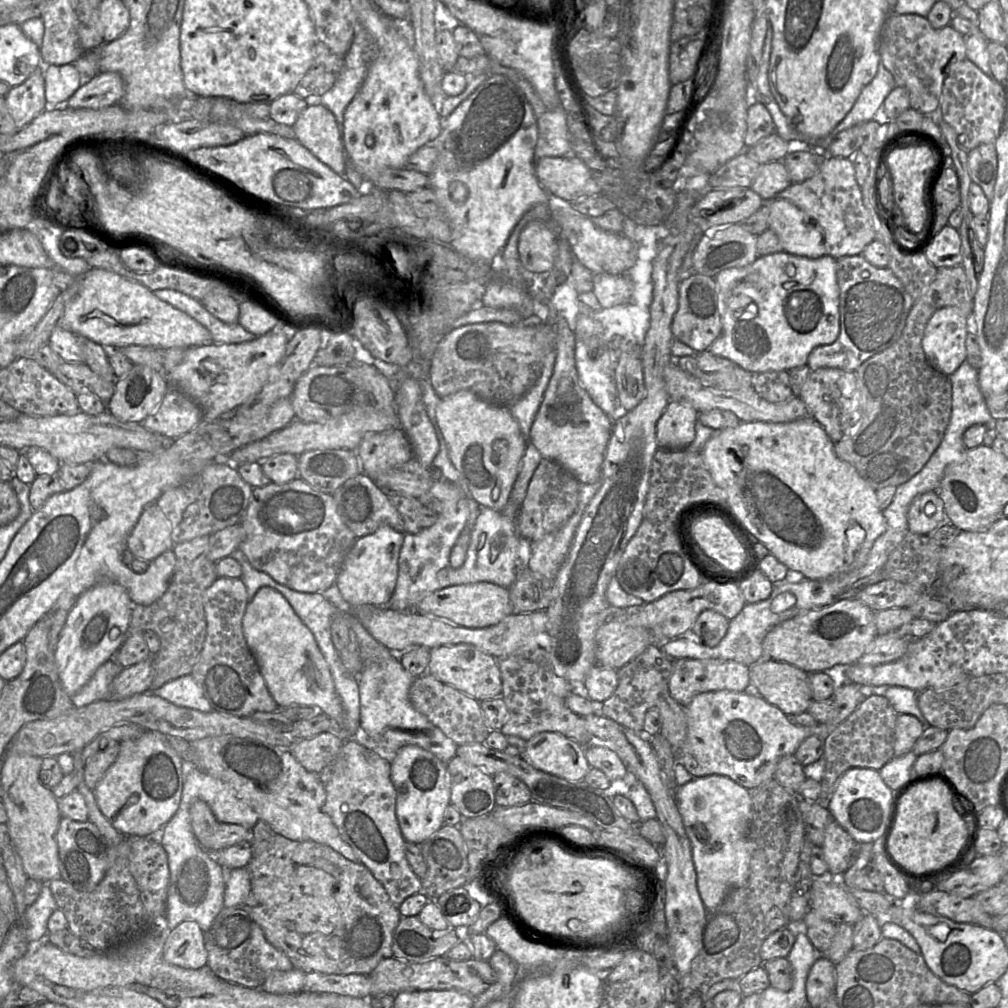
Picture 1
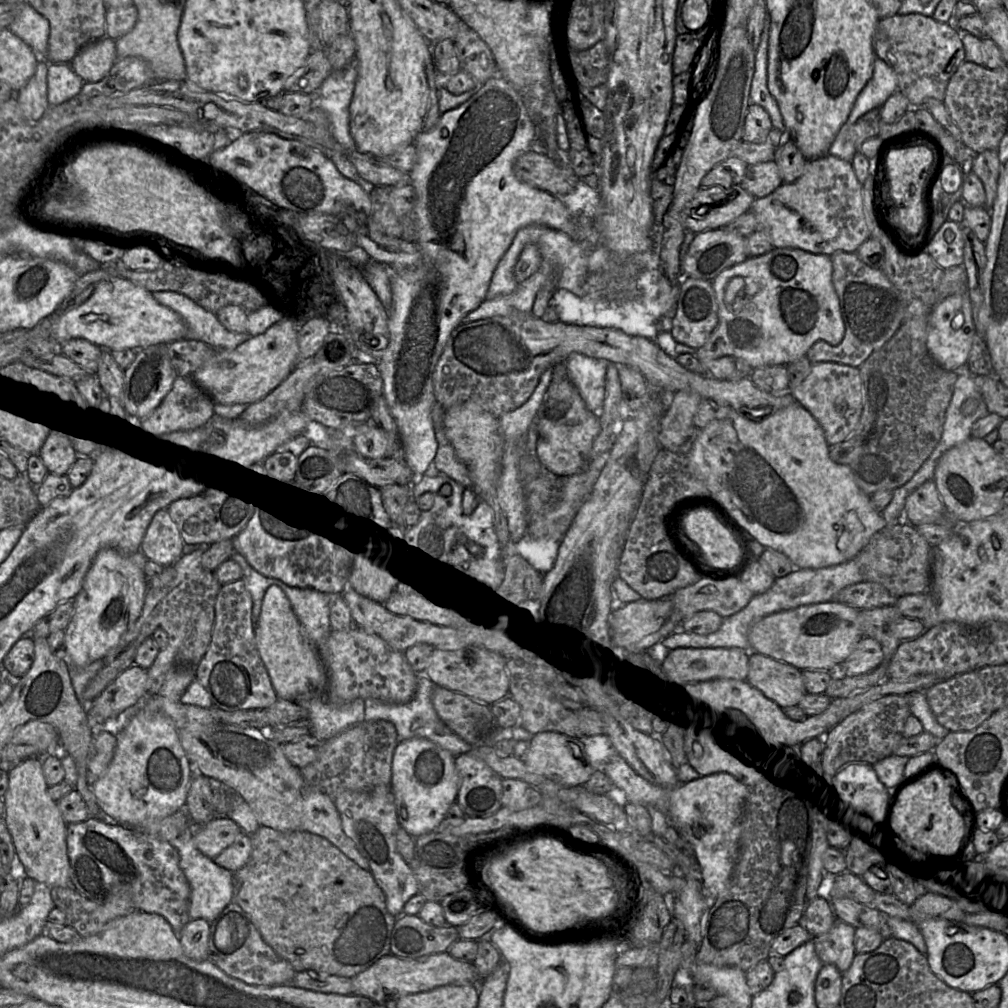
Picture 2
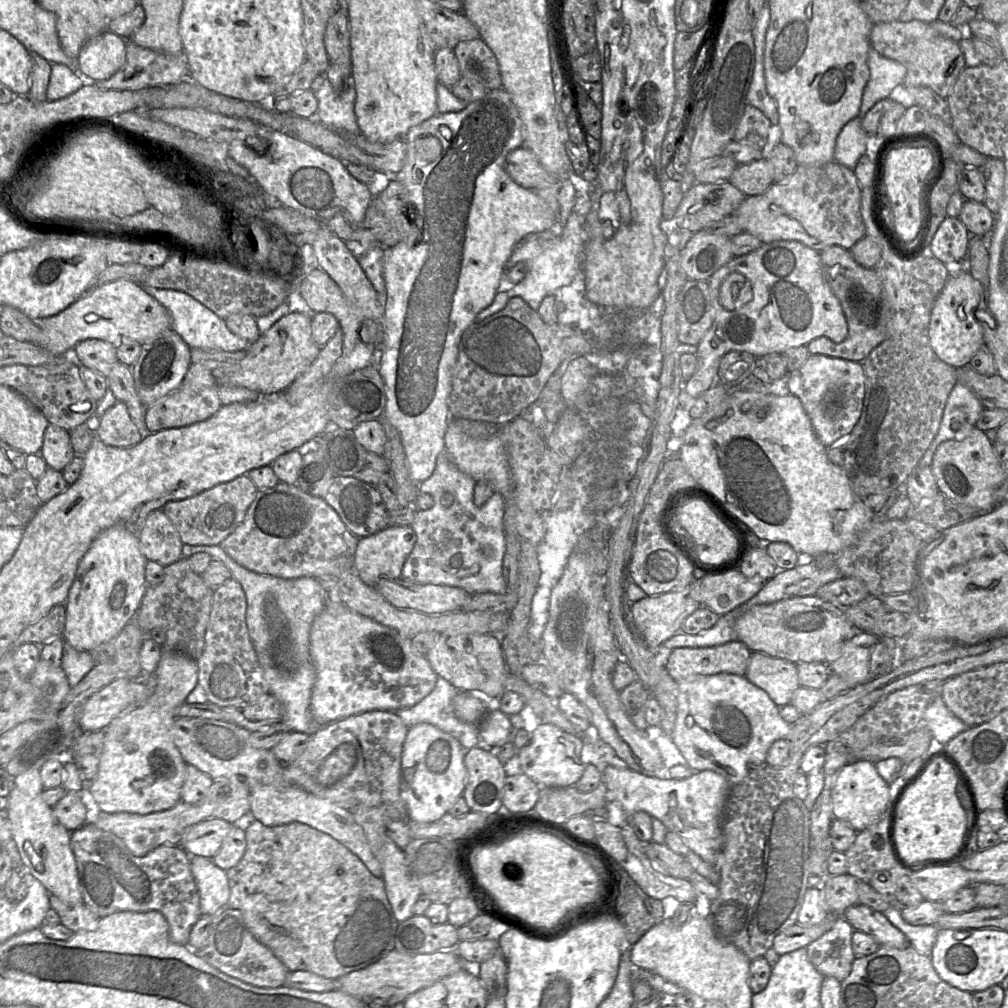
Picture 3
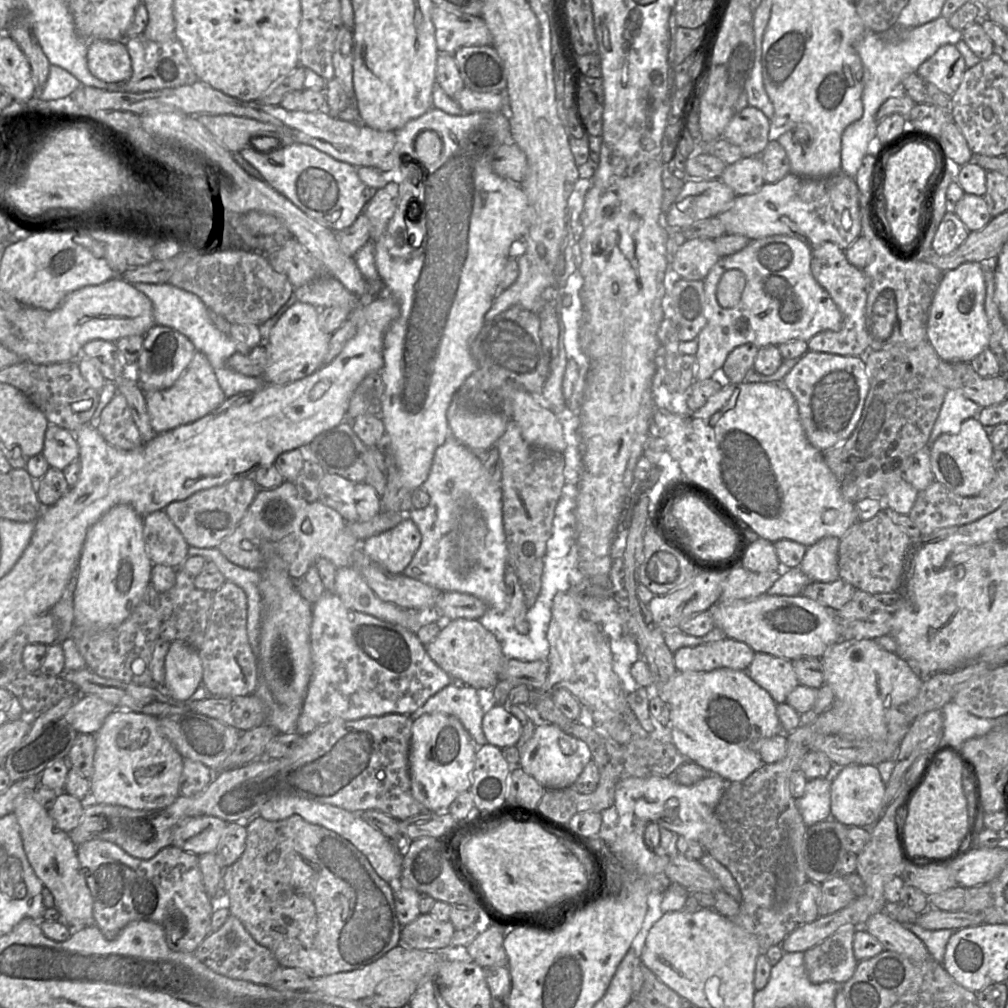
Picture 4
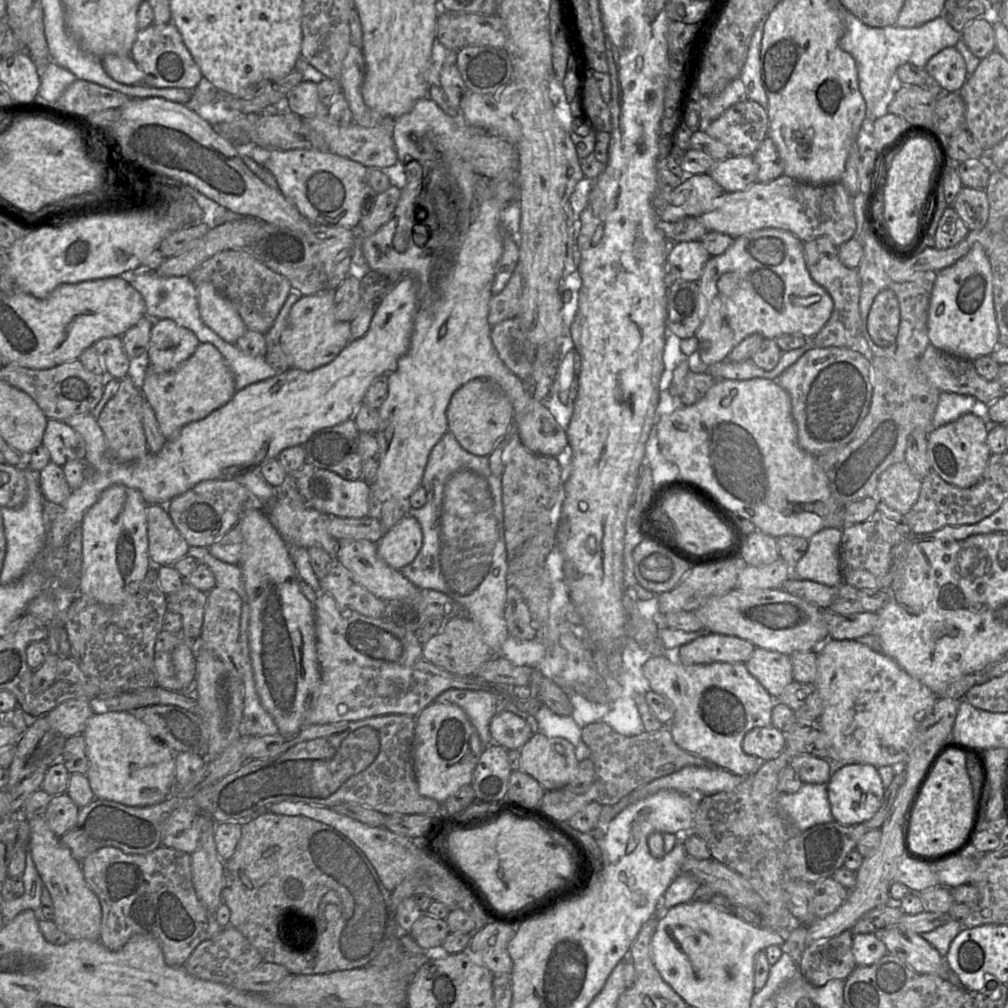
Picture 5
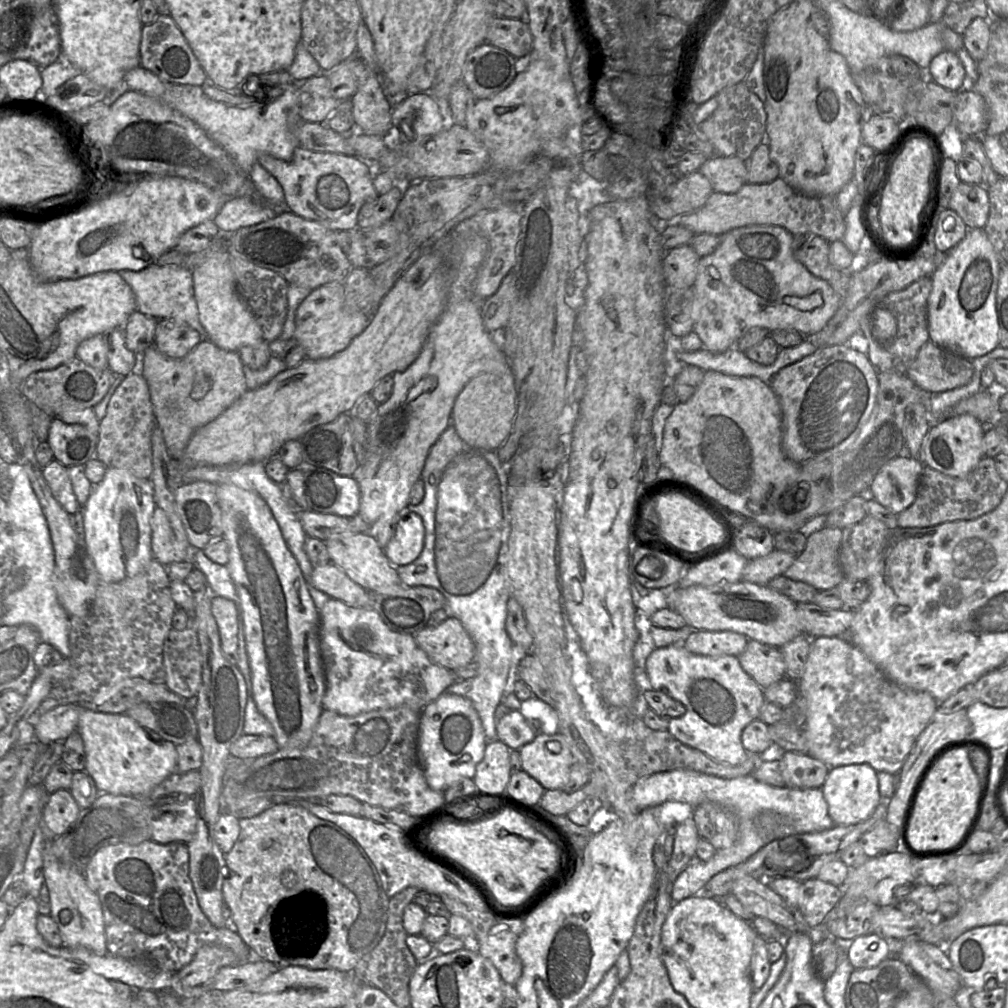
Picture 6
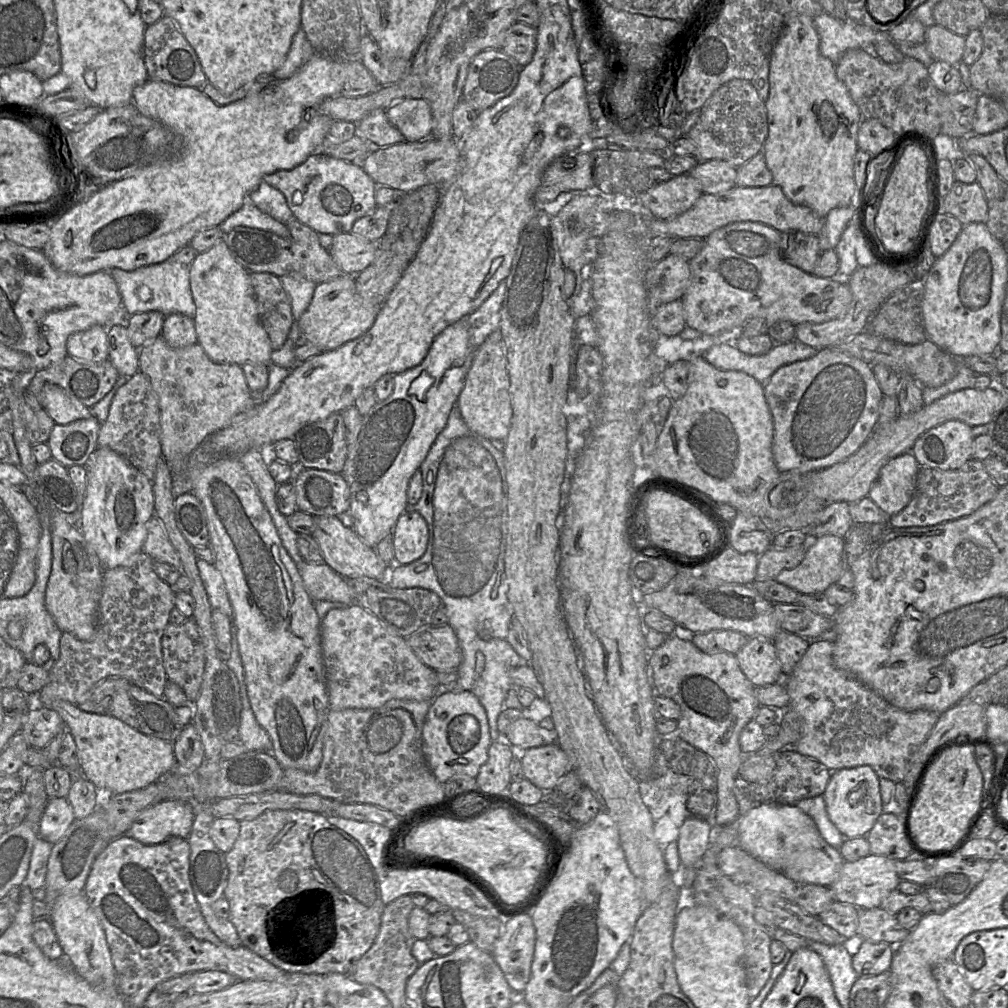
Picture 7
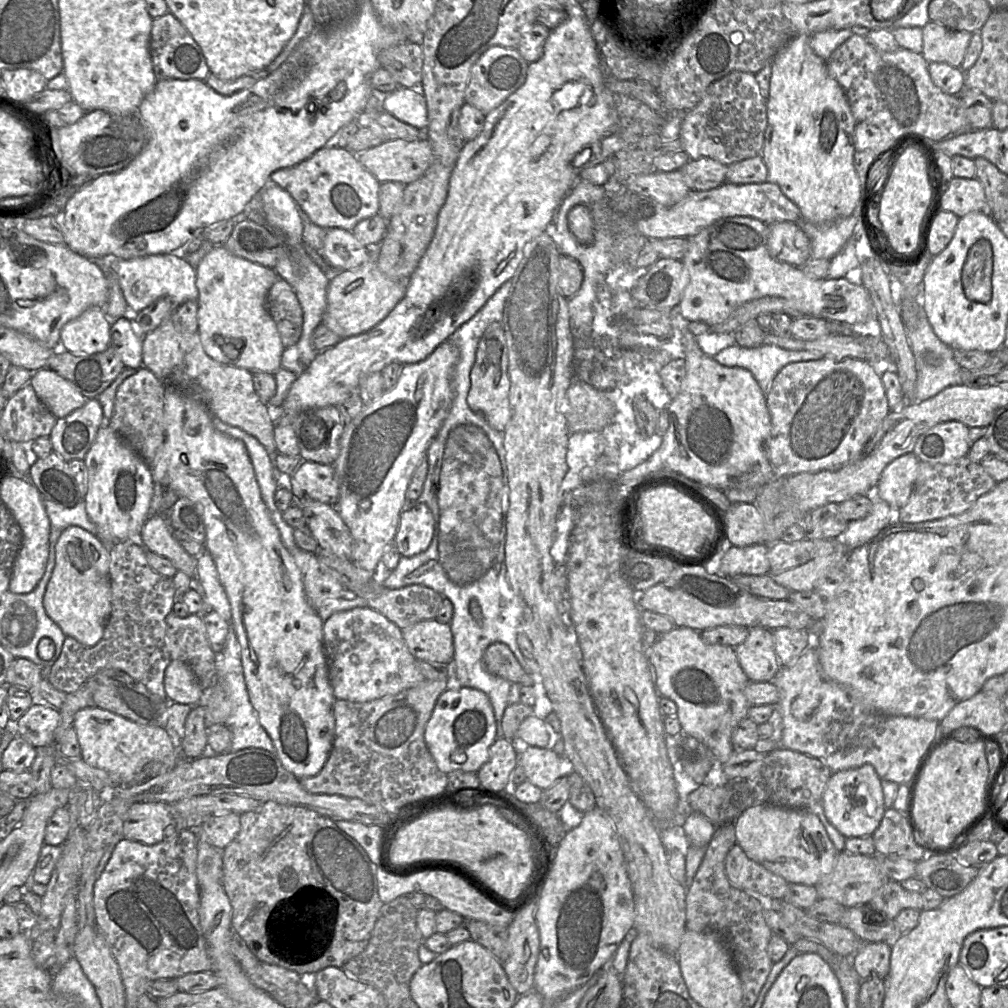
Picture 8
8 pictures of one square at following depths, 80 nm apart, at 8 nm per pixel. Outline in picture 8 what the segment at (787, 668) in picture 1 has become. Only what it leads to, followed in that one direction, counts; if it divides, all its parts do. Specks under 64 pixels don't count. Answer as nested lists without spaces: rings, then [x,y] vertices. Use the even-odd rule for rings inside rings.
[[[756,625],[750,628],[746,640],[734,648],[738,662],[750,681],[771,682],[781,670],[776,655],[773,632]]]

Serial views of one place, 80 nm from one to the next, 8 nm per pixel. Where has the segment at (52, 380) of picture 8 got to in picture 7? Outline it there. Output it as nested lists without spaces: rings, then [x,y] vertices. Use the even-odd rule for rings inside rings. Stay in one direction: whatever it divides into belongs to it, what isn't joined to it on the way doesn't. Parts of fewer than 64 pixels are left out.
[[[46,383],[36,397],[55,423],[69,424],[92,416],[91,407],[72,398],[56,384]]]

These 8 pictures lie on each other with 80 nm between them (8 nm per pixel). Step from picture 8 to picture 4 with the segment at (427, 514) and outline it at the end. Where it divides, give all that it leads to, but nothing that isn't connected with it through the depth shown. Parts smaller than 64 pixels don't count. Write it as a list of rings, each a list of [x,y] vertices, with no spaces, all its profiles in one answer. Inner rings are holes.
[[[407,516],[395,527],[360,542],[364,553],[392,574],[402,574],[421,543],[421,534]]]

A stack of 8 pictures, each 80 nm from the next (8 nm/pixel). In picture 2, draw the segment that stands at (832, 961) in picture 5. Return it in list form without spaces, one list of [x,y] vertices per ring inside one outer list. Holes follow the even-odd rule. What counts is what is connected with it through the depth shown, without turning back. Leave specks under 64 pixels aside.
[[[835,919],[831,928],[823,935],[813,938],[815,952],[822,964],[831,964],[844,973],[856,955],[854,949],[855,928]]]

